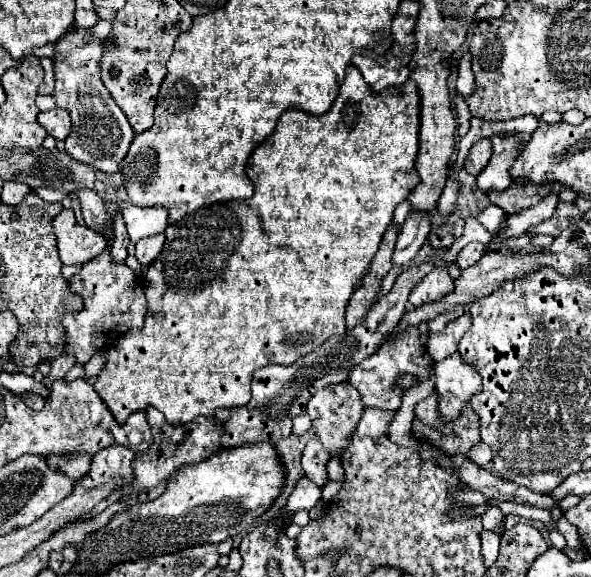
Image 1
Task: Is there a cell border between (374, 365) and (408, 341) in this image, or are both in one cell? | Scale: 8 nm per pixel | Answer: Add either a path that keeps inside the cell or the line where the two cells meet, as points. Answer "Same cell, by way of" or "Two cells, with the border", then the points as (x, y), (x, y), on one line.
Same cell, by way of (386, 354)

